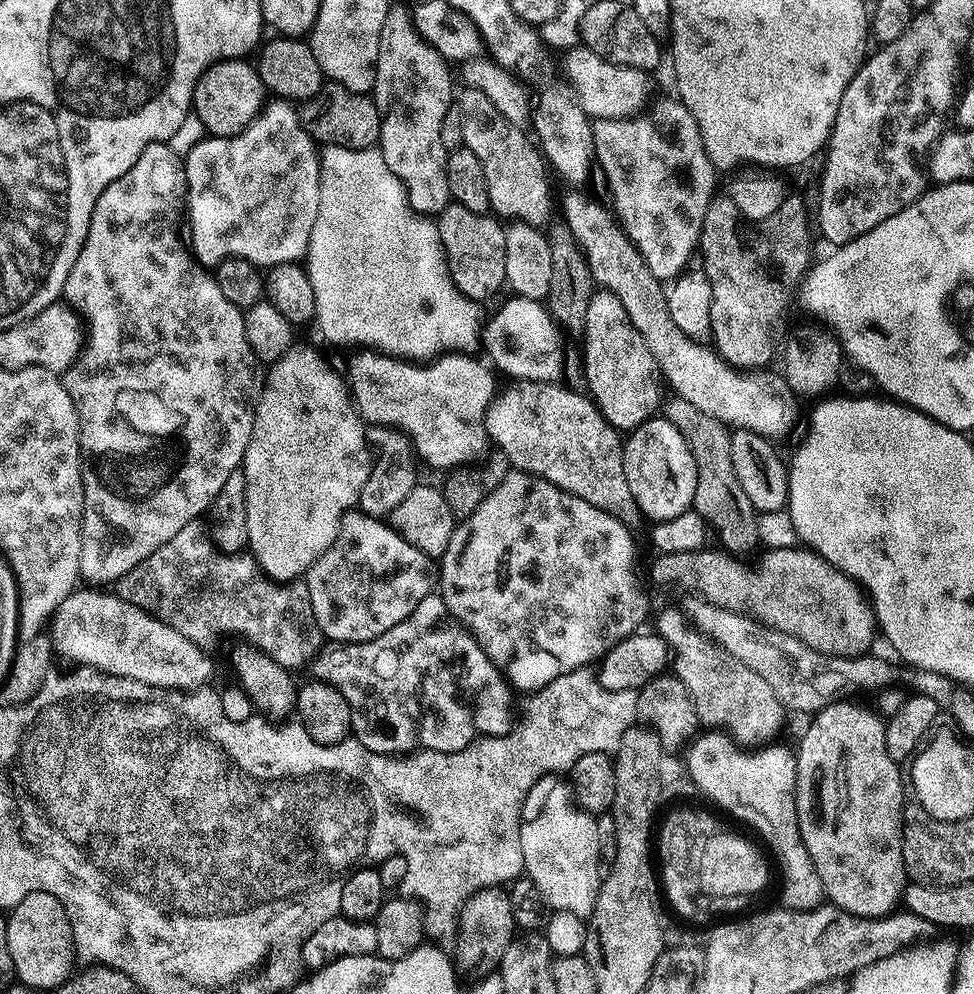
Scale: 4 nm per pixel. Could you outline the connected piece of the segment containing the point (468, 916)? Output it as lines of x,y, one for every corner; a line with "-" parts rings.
503,887
483,888
475,892
458,910
454,937
454,967
457,973
461,977
476,976
474,978
493,975
500,967
502,954
506,954
506,946
512,944
517,932
510,898

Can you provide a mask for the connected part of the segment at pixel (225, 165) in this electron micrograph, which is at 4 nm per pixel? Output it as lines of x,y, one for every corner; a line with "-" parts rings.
276,98
265,103
260,115
236,136
198,141
184,160
184,173
188,183
186,220
192,223
190,247
205,268
215,269
227,256
238,256
267,270
275,264
299,261
307,253
310,230
320,212
320,159
316,141
306,134
299,111
289,101

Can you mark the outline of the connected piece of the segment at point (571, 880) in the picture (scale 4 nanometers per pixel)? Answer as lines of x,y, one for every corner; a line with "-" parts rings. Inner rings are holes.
567,783
554,785
540,813
521,823
520,845
527,879
538,886
549,909
591,917
602,879
596,816
573,803

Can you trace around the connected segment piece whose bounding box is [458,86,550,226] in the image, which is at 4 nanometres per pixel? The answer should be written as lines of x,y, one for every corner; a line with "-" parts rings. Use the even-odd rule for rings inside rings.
461,87
458,92
458,107
462,114
463,147
468,148
482,162
482,174
486,174
486,190
490,194
490,209
497,217
508,217
511,221
544,226
549,223
550,196
548,194
548,180
544,177
546,161
537,145
524,137
525,129
514,125
498,112
498,107
486,98
482,90
471,87

